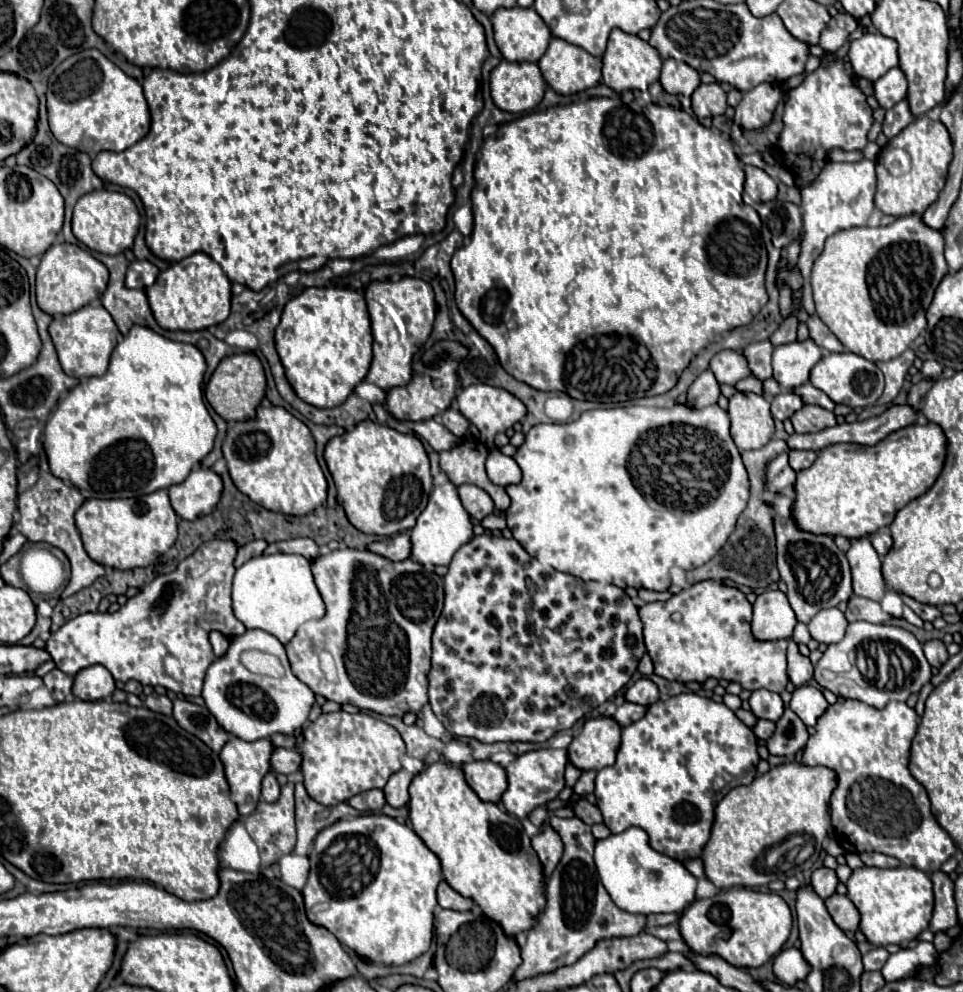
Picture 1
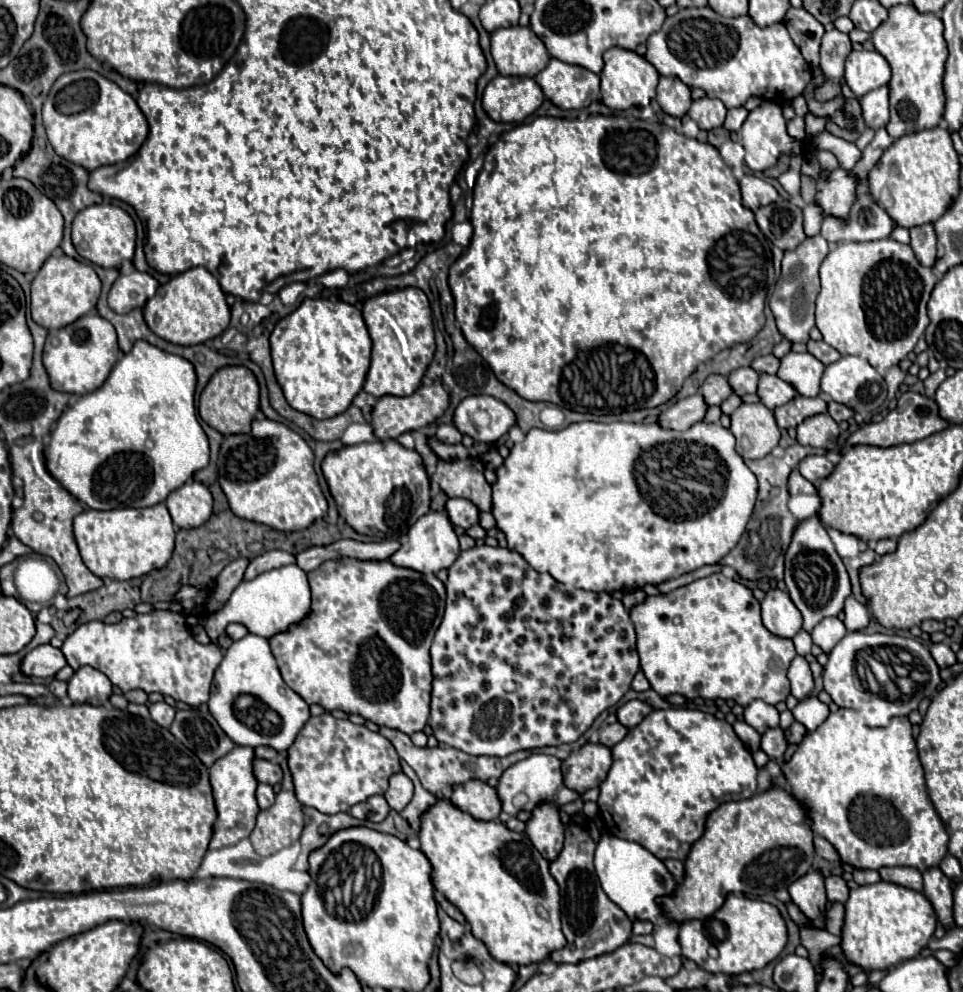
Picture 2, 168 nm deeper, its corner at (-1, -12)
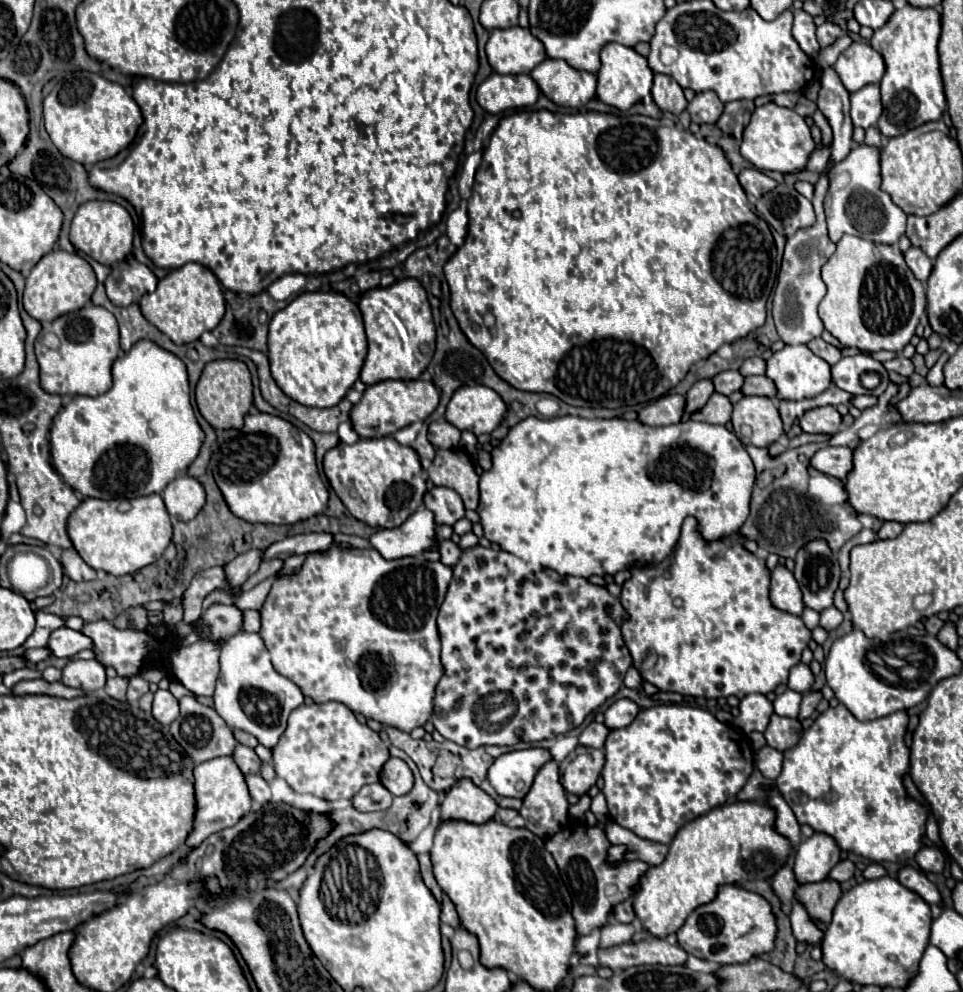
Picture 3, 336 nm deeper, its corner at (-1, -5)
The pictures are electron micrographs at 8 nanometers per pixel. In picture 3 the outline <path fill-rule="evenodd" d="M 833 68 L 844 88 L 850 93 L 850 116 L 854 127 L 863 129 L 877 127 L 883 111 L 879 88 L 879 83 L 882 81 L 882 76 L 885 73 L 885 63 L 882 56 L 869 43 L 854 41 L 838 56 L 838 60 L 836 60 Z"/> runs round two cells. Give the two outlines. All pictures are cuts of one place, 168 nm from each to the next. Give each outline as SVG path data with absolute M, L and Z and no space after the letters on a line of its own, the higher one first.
M852 42L833 65L847 92L857 92L868 84L879 84L885 73L885 63L867 42Z
M868 84L857 92L850 93L850 116L854 127L868 129L877 127L882 115L879 84Z

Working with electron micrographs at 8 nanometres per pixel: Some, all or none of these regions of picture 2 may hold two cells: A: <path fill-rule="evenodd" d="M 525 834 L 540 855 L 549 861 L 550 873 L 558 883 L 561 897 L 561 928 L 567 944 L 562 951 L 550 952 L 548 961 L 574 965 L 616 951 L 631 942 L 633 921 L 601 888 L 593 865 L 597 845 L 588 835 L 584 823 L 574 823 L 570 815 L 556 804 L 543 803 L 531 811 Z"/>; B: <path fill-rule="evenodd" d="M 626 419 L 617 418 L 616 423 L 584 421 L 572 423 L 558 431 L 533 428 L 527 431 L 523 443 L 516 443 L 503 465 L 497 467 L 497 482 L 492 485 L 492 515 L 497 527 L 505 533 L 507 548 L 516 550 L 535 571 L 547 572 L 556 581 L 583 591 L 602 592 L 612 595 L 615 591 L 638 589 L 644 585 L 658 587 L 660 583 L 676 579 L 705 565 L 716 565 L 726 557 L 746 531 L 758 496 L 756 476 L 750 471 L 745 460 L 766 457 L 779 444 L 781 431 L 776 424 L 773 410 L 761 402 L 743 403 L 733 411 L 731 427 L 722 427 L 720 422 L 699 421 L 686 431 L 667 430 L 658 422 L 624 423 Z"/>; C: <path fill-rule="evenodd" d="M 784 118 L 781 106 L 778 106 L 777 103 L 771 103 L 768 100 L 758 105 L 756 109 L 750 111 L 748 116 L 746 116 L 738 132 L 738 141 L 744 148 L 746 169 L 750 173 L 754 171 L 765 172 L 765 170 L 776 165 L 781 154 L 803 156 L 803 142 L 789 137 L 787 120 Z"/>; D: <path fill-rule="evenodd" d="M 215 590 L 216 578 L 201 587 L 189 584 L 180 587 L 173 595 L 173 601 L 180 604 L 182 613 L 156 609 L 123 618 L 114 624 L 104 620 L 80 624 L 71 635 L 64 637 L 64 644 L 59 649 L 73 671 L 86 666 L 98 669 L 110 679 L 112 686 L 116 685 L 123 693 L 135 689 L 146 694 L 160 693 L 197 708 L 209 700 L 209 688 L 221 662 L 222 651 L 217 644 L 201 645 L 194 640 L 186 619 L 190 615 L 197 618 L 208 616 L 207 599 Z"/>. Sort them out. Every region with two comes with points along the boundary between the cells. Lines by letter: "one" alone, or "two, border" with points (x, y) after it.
A: two, border (559, 808), (558, 816), (564, 833), (563, 846), (557, 857), (549, 862)
B: two, border (730, 429), (735, 438), (735, 450), (744, 460)
C: one
D: one

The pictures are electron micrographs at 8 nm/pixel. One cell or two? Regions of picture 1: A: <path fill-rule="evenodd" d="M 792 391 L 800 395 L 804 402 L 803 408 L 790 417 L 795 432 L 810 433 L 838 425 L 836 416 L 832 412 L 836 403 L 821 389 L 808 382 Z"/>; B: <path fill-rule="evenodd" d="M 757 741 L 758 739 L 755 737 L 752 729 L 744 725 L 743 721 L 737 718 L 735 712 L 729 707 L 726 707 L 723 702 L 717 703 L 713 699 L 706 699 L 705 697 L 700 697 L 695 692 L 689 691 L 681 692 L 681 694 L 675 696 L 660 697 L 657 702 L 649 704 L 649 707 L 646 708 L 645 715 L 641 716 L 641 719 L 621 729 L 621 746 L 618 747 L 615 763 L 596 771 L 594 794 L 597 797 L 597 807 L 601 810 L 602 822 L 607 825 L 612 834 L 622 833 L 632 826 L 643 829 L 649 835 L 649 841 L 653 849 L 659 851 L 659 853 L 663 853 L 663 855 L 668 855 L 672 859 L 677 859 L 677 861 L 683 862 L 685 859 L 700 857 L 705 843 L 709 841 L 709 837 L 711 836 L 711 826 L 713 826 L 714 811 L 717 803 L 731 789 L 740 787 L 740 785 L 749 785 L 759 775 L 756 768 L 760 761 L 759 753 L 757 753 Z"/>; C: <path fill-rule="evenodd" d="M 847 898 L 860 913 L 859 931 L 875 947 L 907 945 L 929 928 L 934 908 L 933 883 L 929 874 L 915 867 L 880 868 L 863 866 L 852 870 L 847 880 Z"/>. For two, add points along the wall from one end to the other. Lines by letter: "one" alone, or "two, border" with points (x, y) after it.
A: two, border (804, 404), (818, 404), (831, 412)
B: one
C: one

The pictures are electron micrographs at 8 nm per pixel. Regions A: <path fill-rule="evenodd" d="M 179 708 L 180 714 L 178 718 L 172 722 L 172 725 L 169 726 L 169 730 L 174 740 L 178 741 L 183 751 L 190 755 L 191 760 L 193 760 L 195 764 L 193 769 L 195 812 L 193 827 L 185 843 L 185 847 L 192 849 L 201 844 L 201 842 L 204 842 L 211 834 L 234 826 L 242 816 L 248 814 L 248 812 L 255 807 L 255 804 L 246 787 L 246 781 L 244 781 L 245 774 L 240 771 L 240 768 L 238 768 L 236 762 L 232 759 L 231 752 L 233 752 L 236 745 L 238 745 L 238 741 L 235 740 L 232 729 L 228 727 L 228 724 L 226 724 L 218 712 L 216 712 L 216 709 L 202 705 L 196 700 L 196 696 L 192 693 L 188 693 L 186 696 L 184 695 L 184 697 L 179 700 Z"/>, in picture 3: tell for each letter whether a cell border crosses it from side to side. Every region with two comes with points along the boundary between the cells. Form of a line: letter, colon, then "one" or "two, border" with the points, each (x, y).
A: two, border (230, 755), (220, 755), (195, 765)

